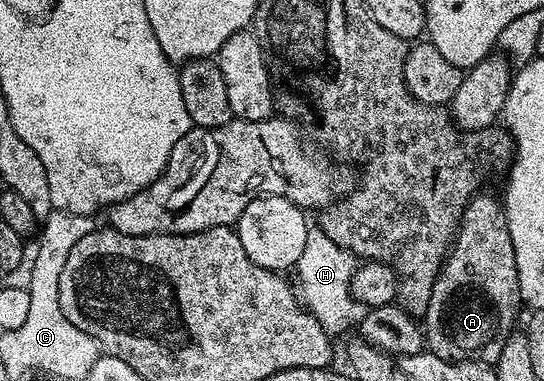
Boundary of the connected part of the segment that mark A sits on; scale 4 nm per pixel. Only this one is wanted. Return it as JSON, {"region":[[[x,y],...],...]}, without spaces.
{"region":[[[488,192],[476,194],[469,202],[461,226],[457,229],[448,258],[435,280],[427,312],[423,316],[423,333],[428,349],[440,358],[454,360],[496,360],[509,335],[514,333],[517,313],[523,310],[519,272],[515,264],[515,244],[511,244],[505,207]]]}

